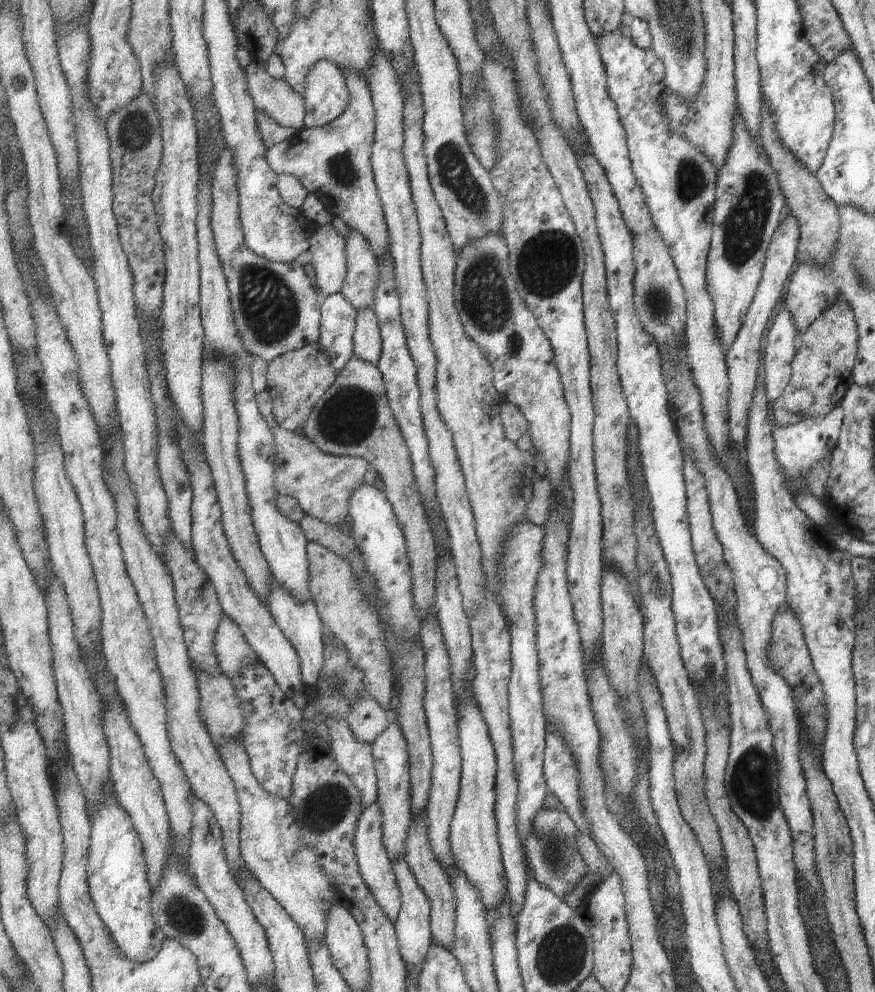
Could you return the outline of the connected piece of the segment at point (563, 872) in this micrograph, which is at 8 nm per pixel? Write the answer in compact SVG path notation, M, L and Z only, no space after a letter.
M562 806L558 809L541 808L527 840L526 855L535 878L547 888L552 888L562 899L573 892L588 872L588 864L580 850L580 830Z

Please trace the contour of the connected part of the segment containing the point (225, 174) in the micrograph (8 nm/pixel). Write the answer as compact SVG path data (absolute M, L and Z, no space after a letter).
M229 148L221 154L213 170L212 227L216 233L217 252L224 264L237 328L245 348L253 356L270 363L286 352L301 350L320 342L321 305L303 266L297 261L278 263L259 256L245 240L237 188L237 156Z

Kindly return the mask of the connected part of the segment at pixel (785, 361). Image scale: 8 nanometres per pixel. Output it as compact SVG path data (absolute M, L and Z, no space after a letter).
M781 308L771 320L771 326L765 334L765 348L761 352L765 378L763 392L768 403L781 396L786 384L789 384L796 332L791 314L786 308Z

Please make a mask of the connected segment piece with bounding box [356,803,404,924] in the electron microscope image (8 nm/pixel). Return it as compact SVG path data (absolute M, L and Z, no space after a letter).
M375 803L371 808L364 810L364 814L361 815L360 822L357 824L357 860L360 864L360 871L364 876L365 884L368 884L369 890L371 890L373 896L376 896L377 902L381 905L381 908L384 908L389 920L396 924L404 900L400 885L397 884L396 872L393 868L394 862L392 857L389 856L388 848L385 848L384 836L383 812L381 812L379 804Z

